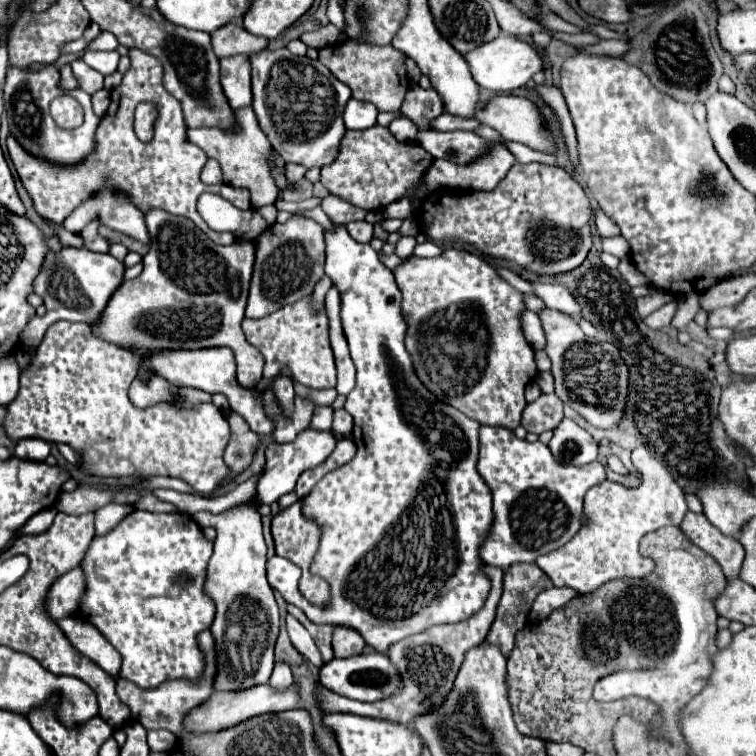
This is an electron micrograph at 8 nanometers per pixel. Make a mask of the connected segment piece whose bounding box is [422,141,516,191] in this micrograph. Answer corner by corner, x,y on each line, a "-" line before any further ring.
488,143
488,151
478,157
476,161
470,161
468,165
458,165
454,161
446,161
446,159
436,159
430,167
430,171
426,173
424,191
430,189
440,189
440,187
462,187
462,189
476,189
476,191
490,191
494,189
494,185
498,185
498,181
502,181
502,177
508,173
508,169
514,165
514,155
502,145
502,143

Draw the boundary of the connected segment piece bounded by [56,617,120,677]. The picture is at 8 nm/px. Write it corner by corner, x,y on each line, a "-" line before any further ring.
74,617
58,619
56,625
62,629
66,639
78,649
84,657
94,661
98,667
102,667
112,677
118,675
120,669
120,653
98,633
98,629
86,625
86,621
78,621

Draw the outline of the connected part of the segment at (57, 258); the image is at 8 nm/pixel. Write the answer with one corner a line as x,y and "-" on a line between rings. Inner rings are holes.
64,247
62,253
50,253
46,265
42,267
42,273
38,275
38,281
34,281
34,293
38,293
44,299
48,311
44,317
30,319
30,323
22,333
22,341
26,345
38,345
48,325
60,319
80,321
88,325
98,323
112,293
122,285
124,271
126,271
124,263
108,253
94,253
88,249
74,249
74,247

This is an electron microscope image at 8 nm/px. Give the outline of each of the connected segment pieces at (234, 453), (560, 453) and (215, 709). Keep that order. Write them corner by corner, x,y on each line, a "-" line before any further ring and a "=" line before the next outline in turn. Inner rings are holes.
234,411
228,413
230,423
230,441
224,451
224,463
230,469
228,479
222,483
222,487
230,485
242,471
246,471
252,465
252,459
260,447
260,435
256,435
252,429
248,429
246,421
=
564,419
554,429
554,437
548,447
562,465
584,465
594,461
598,455
598,443
572,419
=
270,683
254,685
250,689
240,689
240,691
216,691
204,705
200,705
194,713
190,713
190,717
186,717
186,727
192,733
226,729
226,725
238,725
238,721
246,721
246,717
254,717
258,713
280,713
292,709
296,707
298,697
300,695
296,685
290,685
284,691
276,691
274,687
270,687

